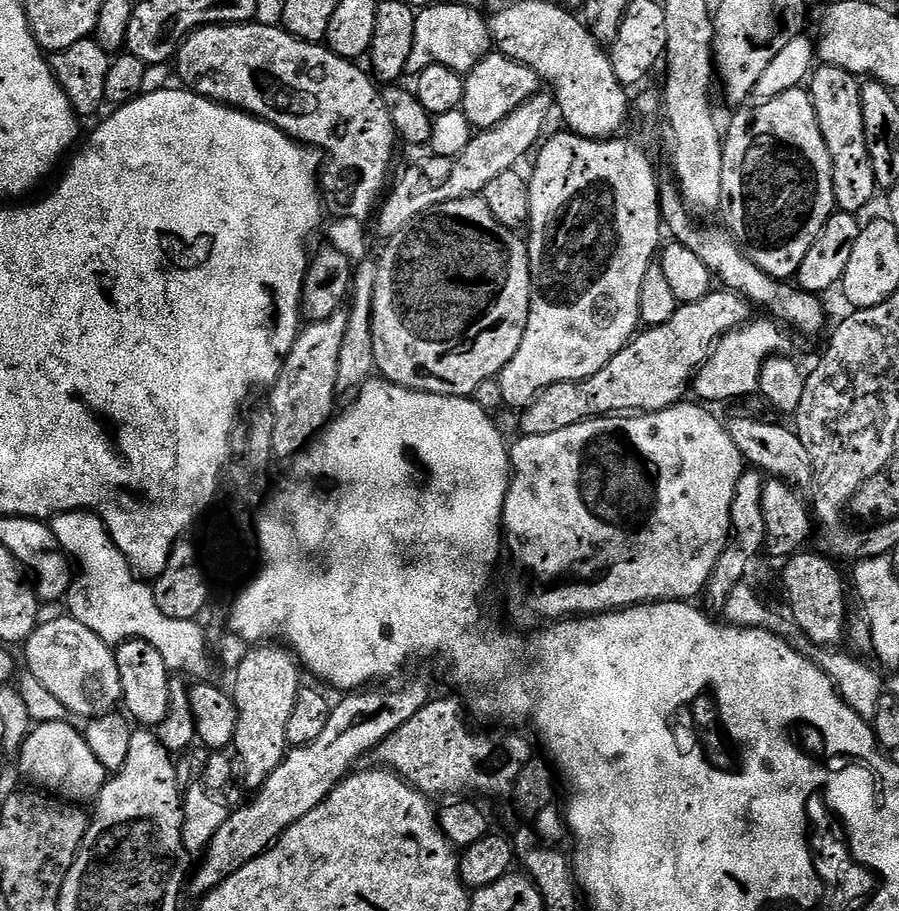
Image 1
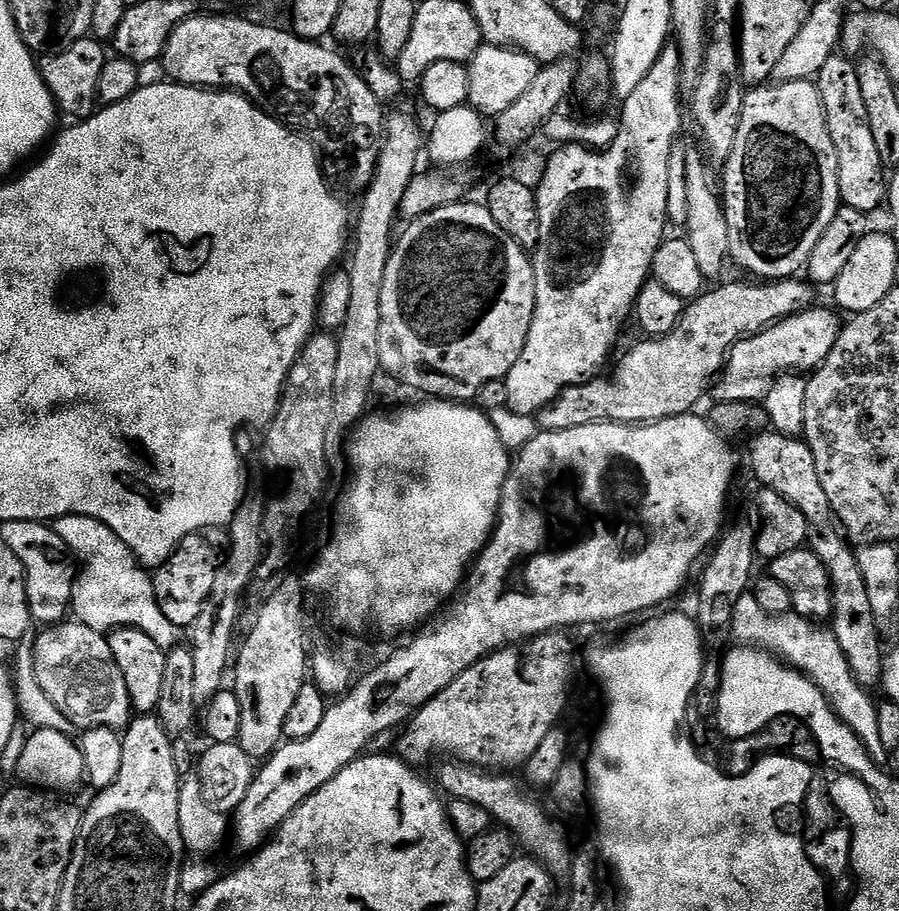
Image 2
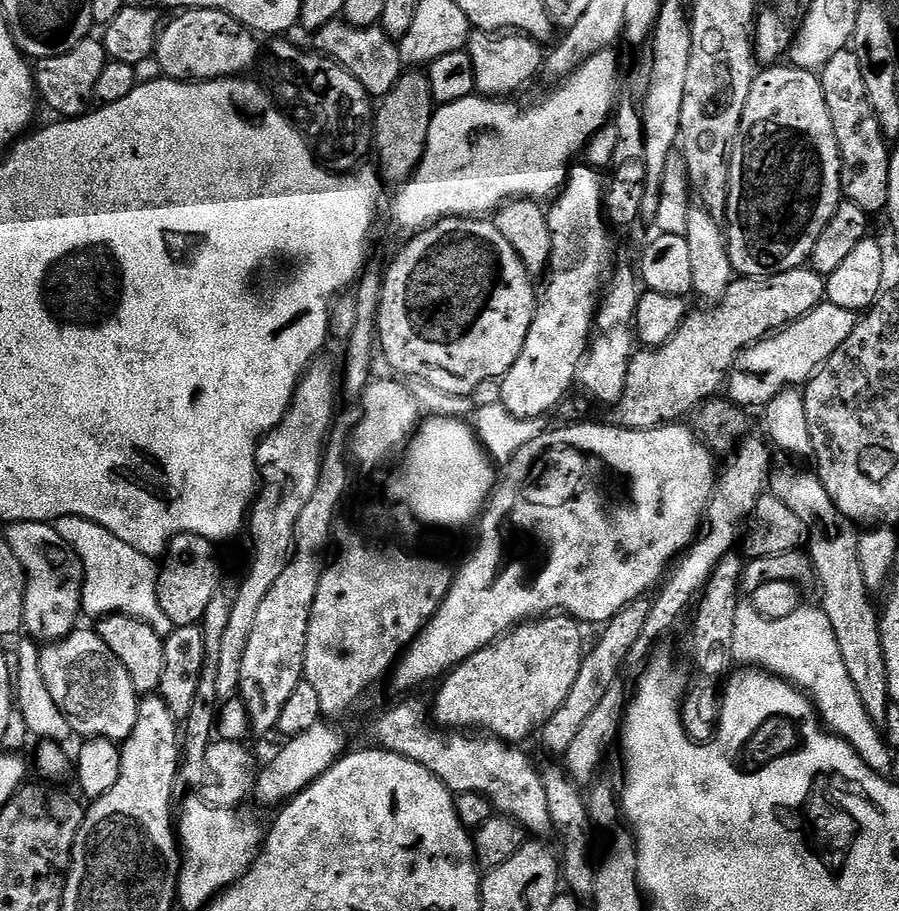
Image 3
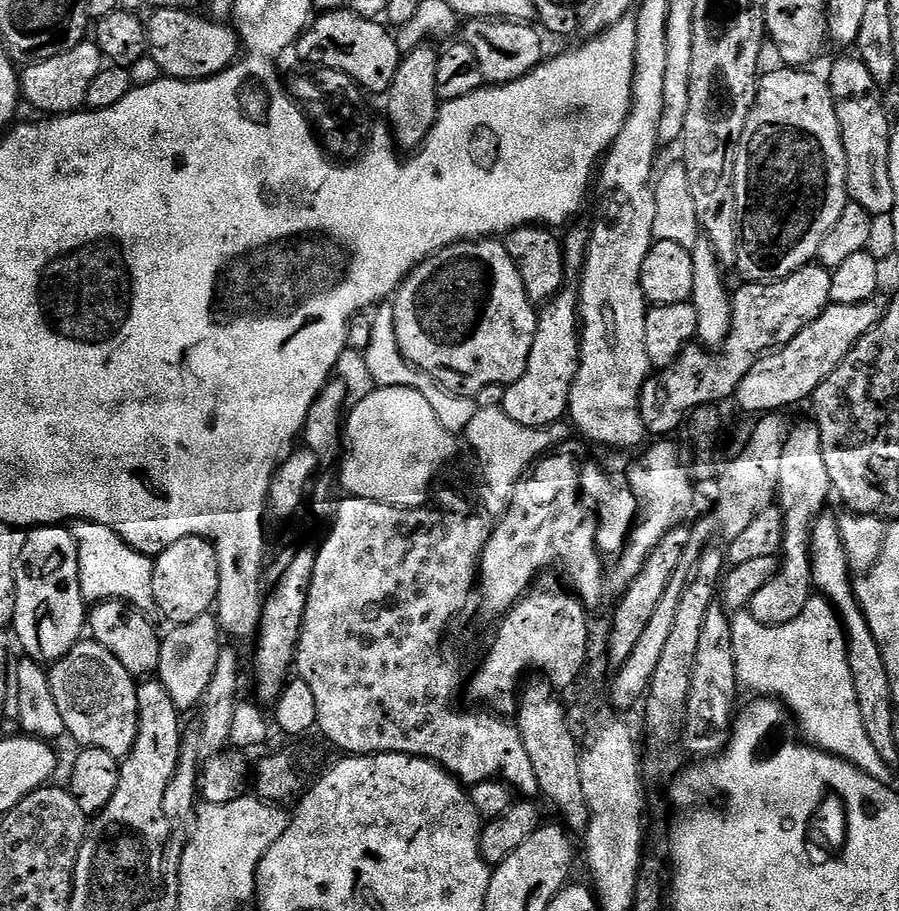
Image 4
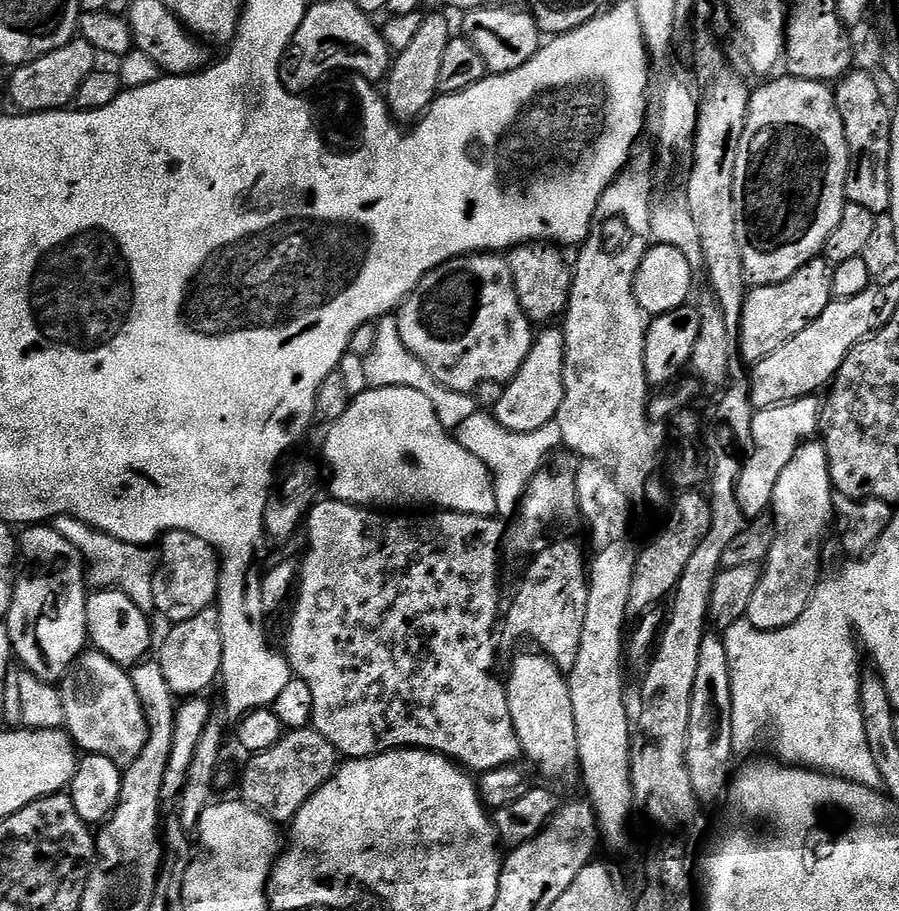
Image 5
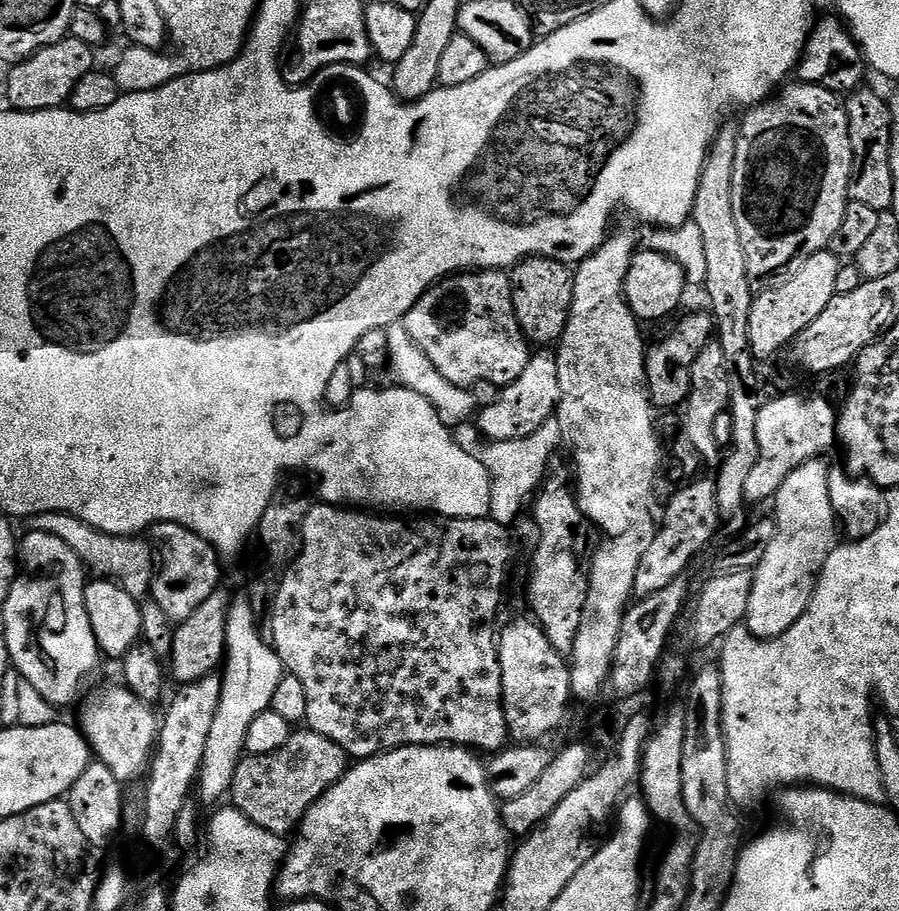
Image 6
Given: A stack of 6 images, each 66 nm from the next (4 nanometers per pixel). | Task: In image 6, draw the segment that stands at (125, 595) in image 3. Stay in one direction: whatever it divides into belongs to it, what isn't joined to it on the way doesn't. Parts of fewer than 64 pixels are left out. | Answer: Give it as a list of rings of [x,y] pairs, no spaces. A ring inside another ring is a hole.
[[[47,512],[41,516],[31,517],[30,524],[37,532],[54,534],[54,538],[62,538],[62,542],[66,542],[66,546],[74,550],[74,554],[89,573],[96,572],[92,574],[113,580],[131,596],[144,598],[149,595],[154,575],[154,552],[145,541],[145,545],[140,541],[143,539],[97,532],[90,525],[75,520],[72,516],[64,516],[61,512]]]

